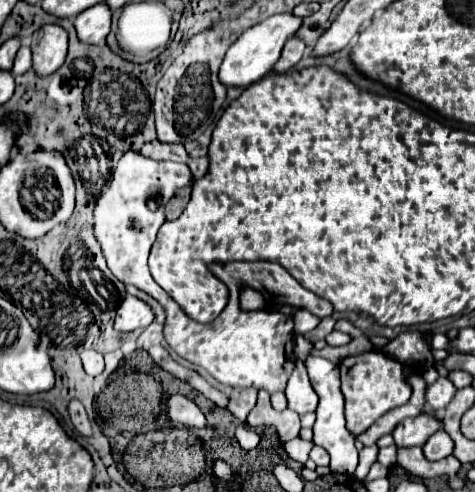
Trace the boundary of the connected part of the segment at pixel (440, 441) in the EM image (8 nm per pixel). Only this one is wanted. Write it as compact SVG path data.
M444 431L434 433L434 437L430 437L424 445L424 455L428 461L440 461L452 453L454 453L454 441Z

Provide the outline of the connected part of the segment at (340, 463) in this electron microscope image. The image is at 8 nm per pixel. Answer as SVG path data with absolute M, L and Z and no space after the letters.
M308 357L306 361L306 369L308 369L308 377L312 381L314 391L320 397L318 409L316 409L316 423L314 423L314 443L324 447L330 453L330 469L332 473L348 473L352 475L356 465L358 465L358 451L354 447L354 435L350 435L350 431L346 429L346 421L342 417L342 391L340 391L340 373L338 373L338 365L330 363L328 359L322 357Z

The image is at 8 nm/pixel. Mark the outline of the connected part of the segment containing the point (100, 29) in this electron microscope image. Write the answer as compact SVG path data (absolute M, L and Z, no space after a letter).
M104 1L78 13L74 19L78 37L84 43L98 43L100 39L104 39L110 33L110 23L112 23L112 11Z

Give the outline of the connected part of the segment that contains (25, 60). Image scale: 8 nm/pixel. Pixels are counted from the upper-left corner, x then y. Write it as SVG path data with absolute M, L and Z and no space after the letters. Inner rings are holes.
M22 45L20 51L16 53L12 75L24 75L30 69L32 69L32 53L30 53L30 47L28 45Z

